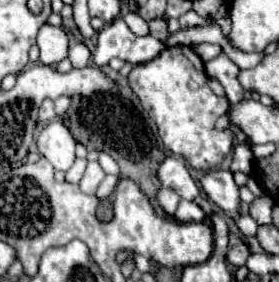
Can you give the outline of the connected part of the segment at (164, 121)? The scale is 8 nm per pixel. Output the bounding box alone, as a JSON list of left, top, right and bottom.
[128,46,234,170]

